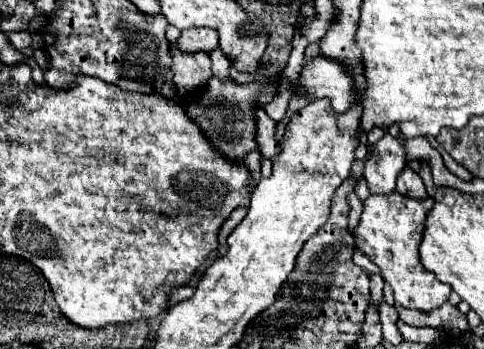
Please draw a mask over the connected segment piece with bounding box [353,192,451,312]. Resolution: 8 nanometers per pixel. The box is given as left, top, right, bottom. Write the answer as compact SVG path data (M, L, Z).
M397 192L385 196L369 196L363 202L361 222L353 234L357 248L379 266L383 280L393 288L395 302L403 308L421 312L439 308L449 300L451 294L451 288L439 282L433 272L427 272L419 260L419 240L423 240L423 224L429 210L431 198L413 200Z

